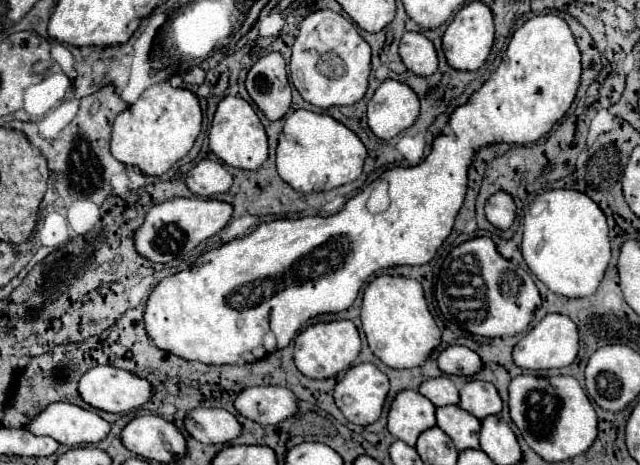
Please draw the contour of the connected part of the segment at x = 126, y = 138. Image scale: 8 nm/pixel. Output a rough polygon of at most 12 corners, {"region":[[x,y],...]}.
{"region":[[153,84],[115,118],[111,154],[159,176],[193,148],[191,90]]}

